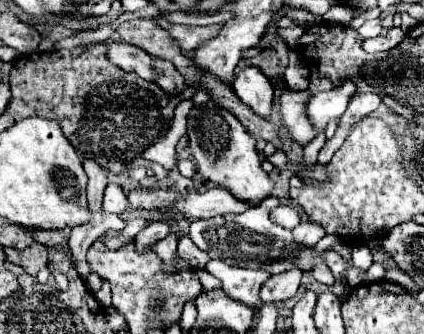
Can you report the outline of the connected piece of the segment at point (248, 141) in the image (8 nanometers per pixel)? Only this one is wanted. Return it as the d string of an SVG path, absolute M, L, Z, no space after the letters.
M212 101L200 107L192 107L188 115L188 141L196 169L206 181L224 187L236 199L242 199L252 207L260 205L266 197L272 195L274 185L260 165L254 137L248 135L248 131L230 111L218 107Z

